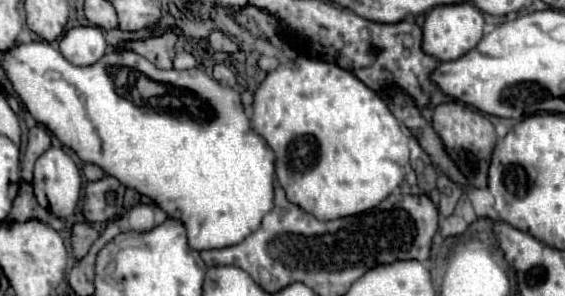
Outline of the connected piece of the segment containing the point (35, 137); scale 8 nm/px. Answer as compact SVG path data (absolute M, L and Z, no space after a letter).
M35 125L29 129L29 141L27 141L27 151L23 155L23 179L31 181L33 179L33 163L43 151L51 147L51 137L49 131L43 125Z

